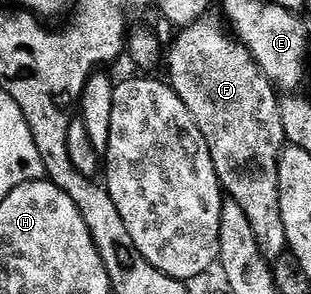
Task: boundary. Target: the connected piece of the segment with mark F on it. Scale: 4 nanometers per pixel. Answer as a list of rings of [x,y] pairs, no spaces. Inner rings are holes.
[[[207,22],[193,23],[176,32],[177,40],[173,48],[167,51],[167,79],[187,109],[191,109],[191,117],[195,117],[211,149],[224,194],[246,213],[262,255],[269,261],[276,261],[286,254],[289,245],[287,229],[283,225],[283,209],[279,205],[279,157],[287,146],[279,91],[240,39],[230,34],[225,27],[226,32],[219,24]]]

